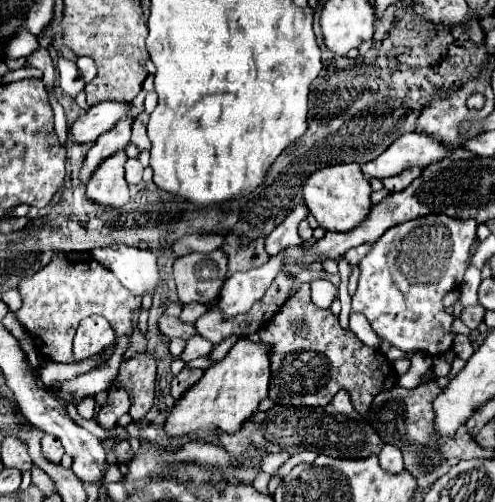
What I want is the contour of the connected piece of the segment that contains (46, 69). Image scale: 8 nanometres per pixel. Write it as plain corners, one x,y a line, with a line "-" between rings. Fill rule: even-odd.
38,48
38,50
34,50
30,56
28,56
28,64
30,66
34,66
34,68
40,68
42,72
44,72
44,86
48,88
48,90
52,90
54,88
54,78
56,78
56,74
54,74
54,62
52,62
52,58
50,58
50,54
48,54
48,50
46,48

